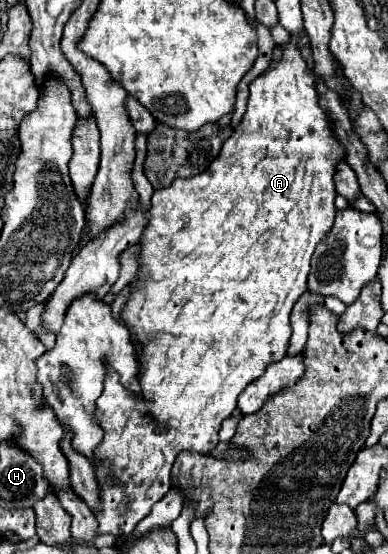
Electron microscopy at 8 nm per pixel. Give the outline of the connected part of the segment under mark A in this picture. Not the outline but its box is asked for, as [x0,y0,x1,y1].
[93,38,345,538]

